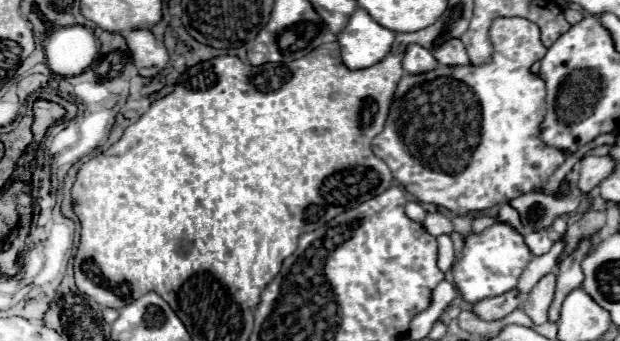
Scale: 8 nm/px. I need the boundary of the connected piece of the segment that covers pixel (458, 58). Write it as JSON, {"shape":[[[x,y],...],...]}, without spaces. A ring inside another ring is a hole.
{"shape":[[[448,39],[446,43],[442,43],[434,51],[434,57],[442,65],[466,65],[466,63],[470,63],[466,47],[462,45],[460,39]]]}

